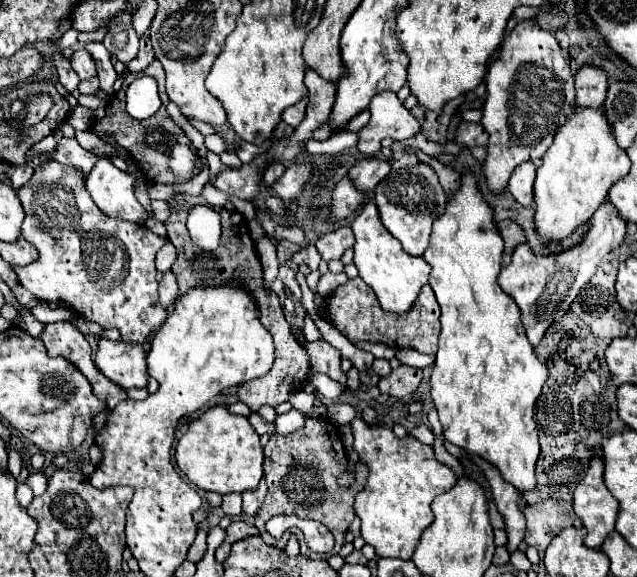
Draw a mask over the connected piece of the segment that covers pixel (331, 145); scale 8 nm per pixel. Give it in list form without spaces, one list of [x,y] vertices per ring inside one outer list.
[[[342,131],[342,133],[332,135],[332,137],[326,139],[326,141],[310,139],[310,141],[306,143],[306,151],[310,151],[310,153],[328,153],[328,155],[336,155],[336,153],[340,153],[342,149],[356,147],[356,141],[358,141],[358,135],[356,135],[356,133]]]

